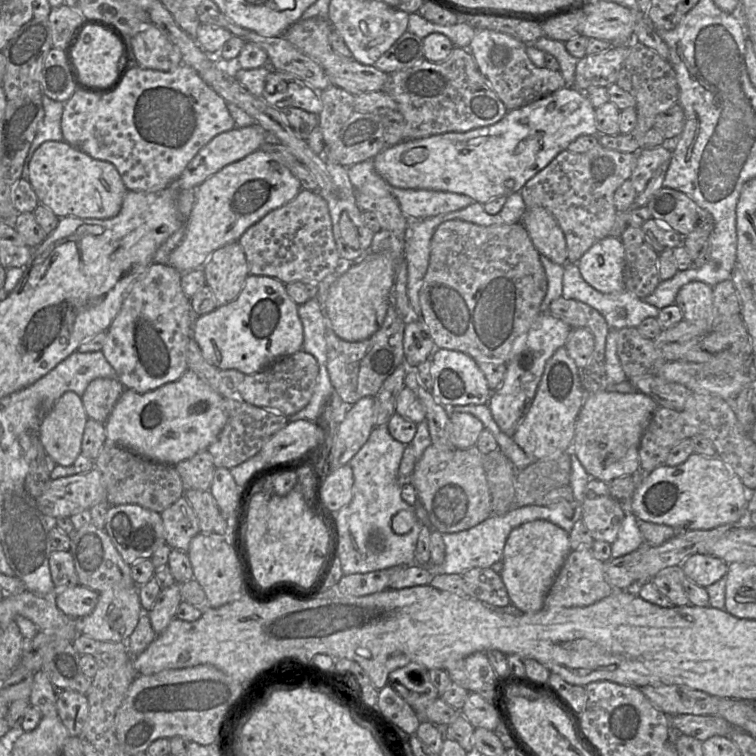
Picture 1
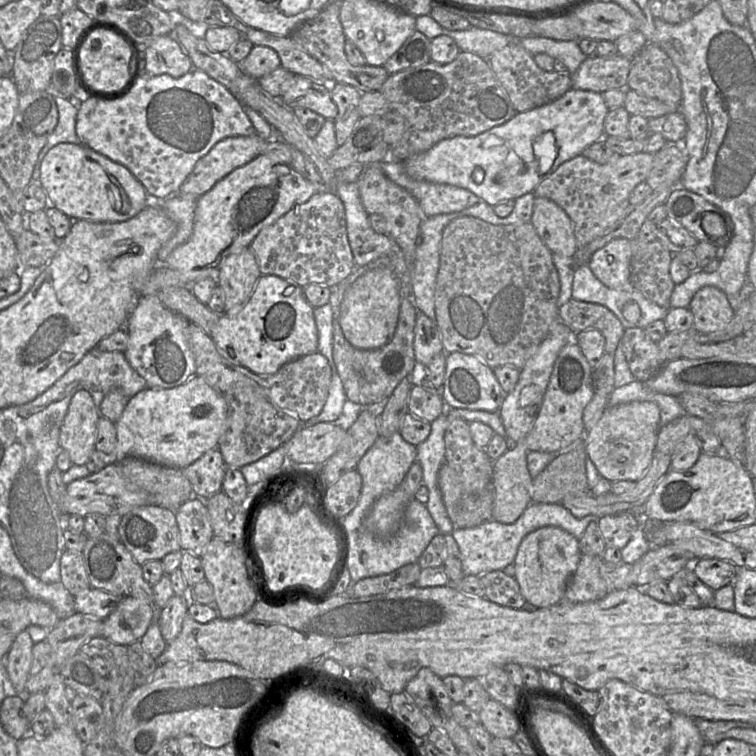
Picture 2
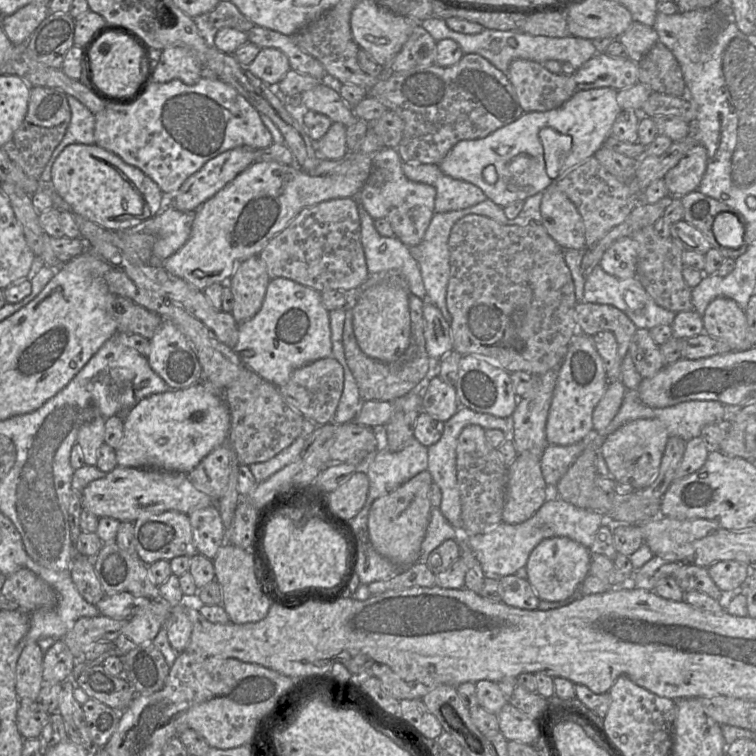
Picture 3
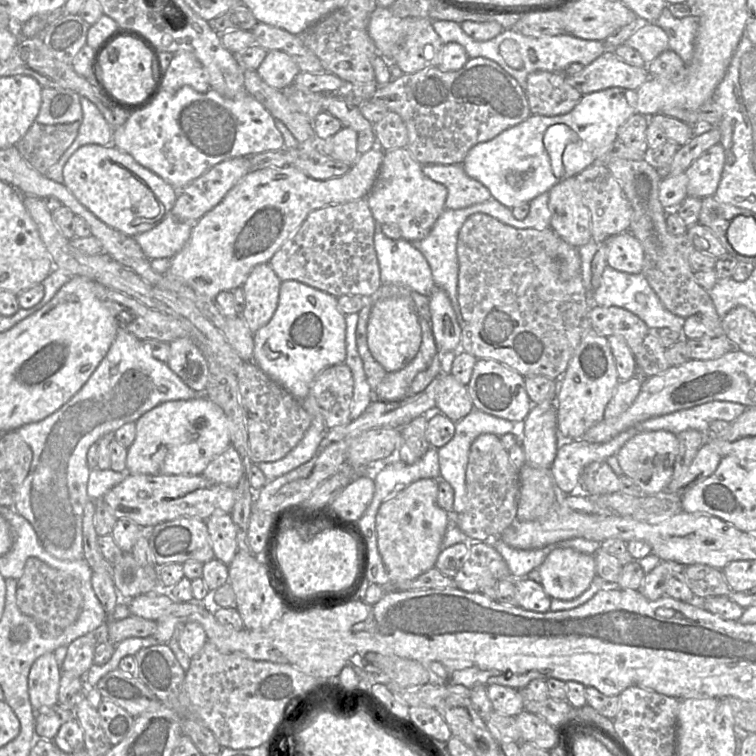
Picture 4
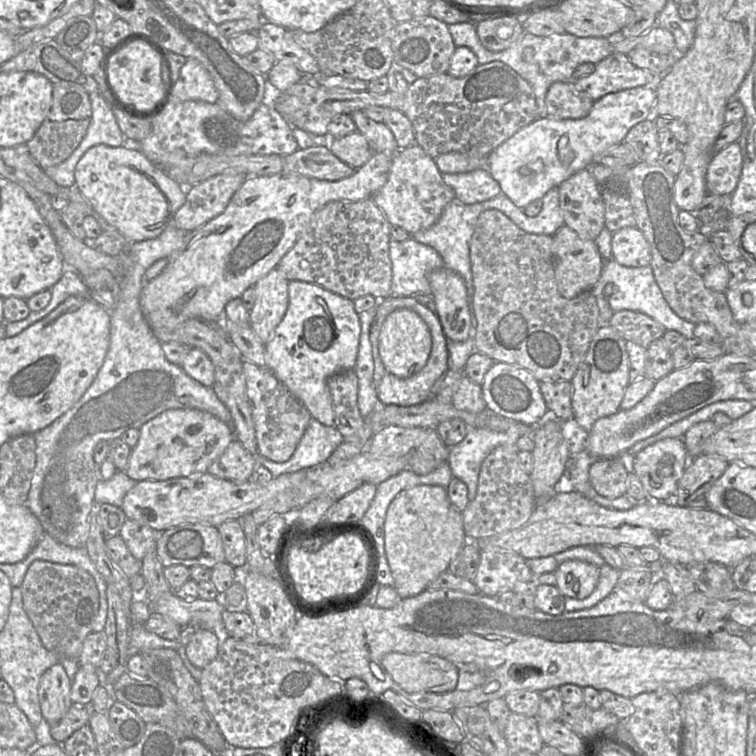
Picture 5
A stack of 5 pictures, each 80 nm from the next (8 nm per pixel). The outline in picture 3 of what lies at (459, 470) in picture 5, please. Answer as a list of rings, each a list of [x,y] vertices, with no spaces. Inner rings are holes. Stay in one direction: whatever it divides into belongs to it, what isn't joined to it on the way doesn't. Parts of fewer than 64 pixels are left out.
[[[460,407],[458,411],[444,423],[444,430],[438,442],[428,447],[428,468],[433,483],[437,484],[442,493],[442,500],[439,510],[449,524],[460,531],[460,517],[461,517],[461,497],[459,485],[457,482],[457,468],[456,468],[456,448],[459,435],[462,430],[470,425],[477,425],[483,429],[496,429],[501,430],[507,440],[513,442],[513,426],[510,418],[500,418],[491,414],[479,413]]]

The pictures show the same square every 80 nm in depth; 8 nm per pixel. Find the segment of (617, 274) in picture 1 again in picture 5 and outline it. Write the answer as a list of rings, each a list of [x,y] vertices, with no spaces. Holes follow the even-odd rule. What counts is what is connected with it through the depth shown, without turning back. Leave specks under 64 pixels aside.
[[[624,227],[614,232],[611,240],[612,257],[626,267],[645,267],[651,261],[651,248],[637,227]]]

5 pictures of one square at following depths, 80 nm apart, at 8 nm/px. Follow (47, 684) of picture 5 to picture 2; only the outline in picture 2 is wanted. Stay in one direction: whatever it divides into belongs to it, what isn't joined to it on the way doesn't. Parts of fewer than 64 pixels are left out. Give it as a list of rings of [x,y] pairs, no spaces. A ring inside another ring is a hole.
[[[22,631],[14,640],[10,650],[2,659],[16,695],[29,695],[25,685],[33,661],[34,642],[27,631]]]

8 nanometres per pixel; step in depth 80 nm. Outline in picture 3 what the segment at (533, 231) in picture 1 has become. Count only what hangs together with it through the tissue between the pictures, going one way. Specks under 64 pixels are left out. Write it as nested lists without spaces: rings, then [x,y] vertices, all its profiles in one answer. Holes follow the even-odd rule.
[[[552,183],[544,191],[540,211],[541,224],[562,249],[586,248],[583,219],[576,206],[556,184]]]

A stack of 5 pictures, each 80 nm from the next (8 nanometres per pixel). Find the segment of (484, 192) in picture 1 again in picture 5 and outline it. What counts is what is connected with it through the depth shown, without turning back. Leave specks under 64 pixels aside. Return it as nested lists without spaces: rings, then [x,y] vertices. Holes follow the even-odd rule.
[[[642,86],[606,94],[582,119],[538,117],[487,155],[486,170],[499,183],[501,193],[523,209],[573,174],[589,168],[602,152],[624,142],[632,127],[654,115],[655,102],[655,87]]]

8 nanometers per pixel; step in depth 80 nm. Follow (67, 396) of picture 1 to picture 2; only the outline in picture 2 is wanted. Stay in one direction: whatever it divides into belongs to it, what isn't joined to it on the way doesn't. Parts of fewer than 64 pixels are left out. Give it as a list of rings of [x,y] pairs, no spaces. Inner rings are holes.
[[[84,390],[77,391],[69,404],[59,437],[60,448],[68,452],[74,465],[85,465],[94,452],[99,419],[92,395]]]

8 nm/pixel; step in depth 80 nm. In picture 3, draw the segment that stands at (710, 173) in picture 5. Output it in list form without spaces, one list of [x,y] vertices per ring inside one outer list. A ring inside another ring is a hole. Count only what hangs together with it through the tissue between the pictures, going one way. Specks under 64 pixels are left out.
[[[696,145],[663,178],[673,197],[682,197],[698,190],[707,169],[706,148]]]

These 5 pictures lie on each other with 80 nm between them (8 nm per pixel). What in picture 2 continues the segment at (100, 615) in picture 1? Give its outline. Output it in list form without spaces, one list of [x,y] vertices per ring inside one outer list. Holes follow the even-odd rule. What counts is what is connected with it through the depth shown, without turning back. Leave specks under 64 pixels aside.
[[[124,596],[116,608],[103,619],[101,637],[116,644],[131,645],[139,641],[157,620],[159,608],[134,596]]]

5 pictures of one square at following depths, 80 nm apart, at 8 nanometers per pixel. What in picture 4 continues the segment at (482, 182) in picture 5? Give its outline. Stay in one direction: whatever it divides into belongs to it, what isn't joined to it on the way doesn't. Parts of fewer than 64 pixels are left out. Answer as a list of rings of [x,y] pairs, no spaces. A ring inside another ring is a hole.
[[[429,164],[422,166],[423,173],[435,182],[444,185],[447,188],[447,198],[445,201],[446,209],[462,209],[474,204],[479,204],[492,198],[490,191],[479,181],[469,177],[462,164],[444,165]]]

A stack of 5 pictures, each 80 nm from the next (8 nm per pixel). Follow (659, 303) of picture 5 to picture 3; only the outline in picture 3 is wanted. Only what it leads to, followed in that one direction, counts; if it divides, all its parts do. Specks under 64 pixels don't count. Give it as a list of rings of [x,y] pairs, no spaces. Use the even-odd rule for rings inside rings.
[[[595,267],[585,276],[582,302],[607,304],[624,312],[638,328],[651,329],[659,325],[671,325],[676,313],[659,306],[645,291],[636,277],[619,279]]]

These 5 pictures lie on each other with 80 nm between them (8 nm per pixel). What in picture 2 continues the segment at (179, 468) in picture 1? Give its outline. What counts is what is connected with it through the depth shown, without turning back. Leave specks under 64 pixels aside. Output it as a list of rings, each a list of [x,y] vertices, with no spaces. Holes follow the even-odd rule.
[[[207,451],[199,459],[182,469],[192,487],[193,495],[206,500],[221,492],[227,470],[220,451]]]

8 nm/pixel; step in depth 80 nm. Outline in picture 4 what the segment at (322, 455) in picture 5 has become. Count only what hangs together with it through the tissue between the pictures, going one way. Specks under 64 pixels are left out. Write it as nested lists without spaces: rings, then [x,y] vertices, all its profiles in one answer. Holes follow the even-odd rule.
[[[313,422],[300,442],[282,459],[256,464],[266,479],[273,480],[311,460],[317,452],[326,427]]]

